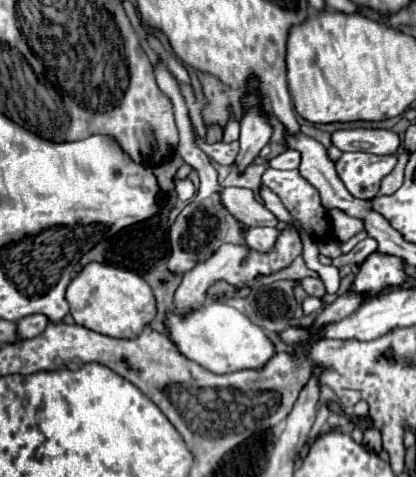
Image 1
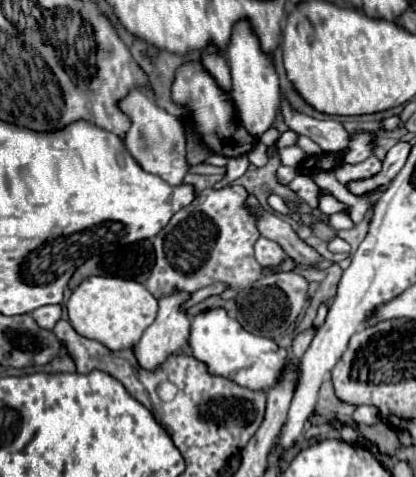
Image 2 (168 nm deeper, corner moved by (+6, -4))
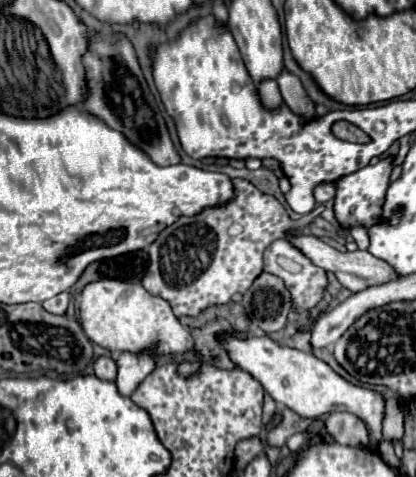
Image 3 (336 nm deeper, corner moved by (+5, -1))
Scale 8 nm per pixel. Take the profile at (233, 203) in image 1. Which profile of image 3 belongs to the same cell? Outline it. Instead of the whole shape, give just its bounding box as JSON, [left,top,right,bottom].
[288,234,400,292]

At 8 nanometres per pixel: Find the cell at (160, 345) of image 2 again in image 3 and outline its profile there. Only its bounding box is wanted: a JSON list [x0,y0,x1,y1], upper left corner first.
[116,352,154,396]

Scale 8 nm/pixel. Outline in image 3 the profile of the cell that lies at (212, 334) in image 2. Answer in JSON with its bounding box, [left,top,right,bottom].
[222,334,384,442]

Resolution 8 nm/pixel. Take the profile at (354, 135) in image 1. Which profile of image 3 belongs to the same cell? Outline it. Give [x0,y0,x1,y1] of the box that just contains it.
[276,68,316,120]

